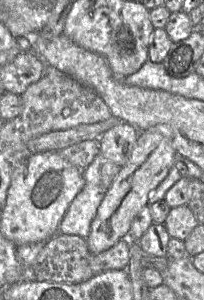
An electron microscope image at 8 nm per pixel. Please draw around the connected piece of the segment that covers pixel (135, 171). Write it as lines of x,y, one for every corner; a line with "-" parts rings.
159,124
145,131
140,131
132,153
116,178
106,190
97,213
91,222
86,239
88,250
99,254
119,240
128,238
134,217
149,205
148,195
168,175
175,164
176,151
172,146
172,130
165,124

